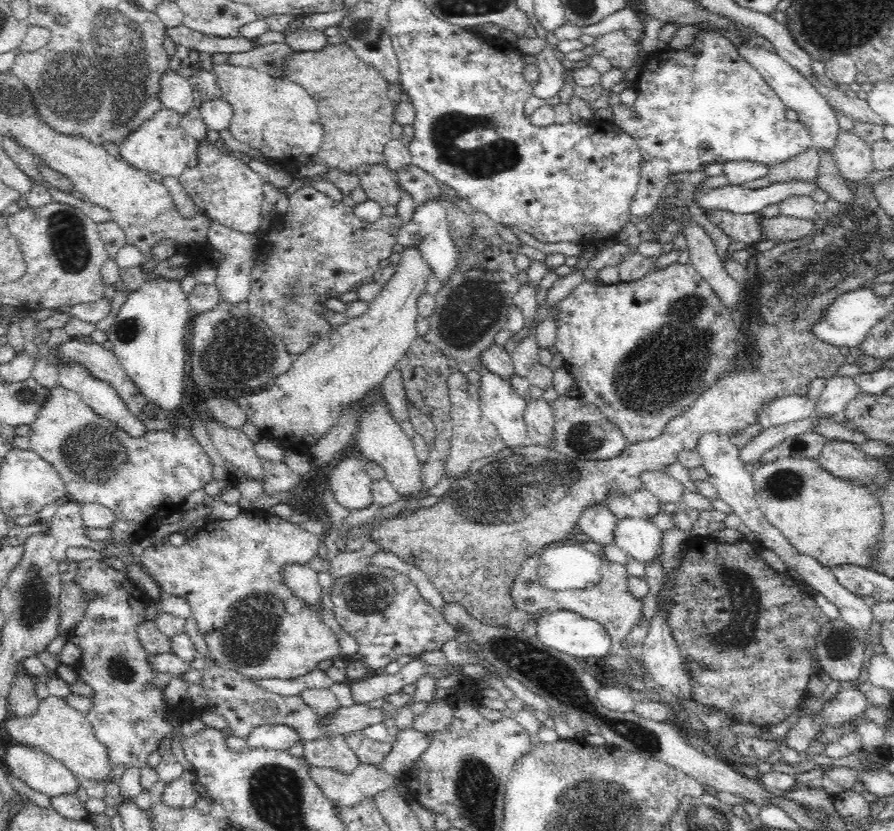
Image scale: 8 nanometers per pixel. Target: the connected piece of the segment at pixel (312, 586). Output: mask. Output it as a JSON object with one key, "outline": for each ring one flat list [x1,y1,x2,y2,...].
{"outline":[[286,564,280,573,282,573,286,586,297,598,304,600,307,606,311,606,315,610,321,609,322,589,318,573,311,570,307,564]]}

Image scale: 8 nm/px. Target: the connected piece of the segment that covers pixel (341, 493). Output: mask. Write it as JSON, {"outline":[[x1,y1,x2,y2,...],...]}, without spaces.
{"outline":[[364,456,341,459,330,472,329,486,340,506,360,510,373,503,373,480,366,473]]}

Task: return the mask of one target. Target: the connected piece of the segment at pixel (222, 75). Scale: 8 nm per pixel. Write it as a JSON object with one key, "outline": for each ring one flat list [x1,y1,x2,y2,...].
{"outline":[[214,64,218,85,222,90,221,98,230,104,233,118,230,133,240,143,259,150,272,161,298,160,302,156,314,156,322,146,322,126,318,124,316,102,302,86,286,78,272,77,255,68]]}

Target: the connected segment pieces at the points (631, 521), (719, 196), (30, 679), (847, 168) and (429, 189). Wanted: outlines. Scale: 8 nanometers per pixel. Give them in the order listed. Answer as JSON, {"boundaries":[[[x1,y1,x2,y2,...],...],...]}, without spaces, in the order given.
{"boundaries":[[[639,518,617,519,616,528,613,528,616,546,627,553,628,558,645,566,658,556,657,551,664,542,663,534,654,523]],[[782,182,759,189,746,189,742,185,726,185,710,190,695,190,695,201,705,213,726,210,733,214,759,214,772,204,780,204,794,195,810,197,818,188,816,182]],[[18,672,8,696,10,714,16,717,27,717,34,714,40,706,35,690,35,678,28,673]],[[840,129,832,154,836,166,847,180,853,182,864,180,874,170,871,148,855,134,855,130,847,132]],[[408,164,396,172,397,181,401,189,408,191,415,204,422,206,429,200,436,200,442,194,439,182,430,176,430,173]]]}

